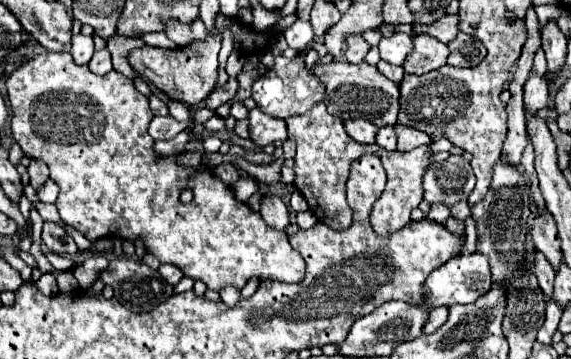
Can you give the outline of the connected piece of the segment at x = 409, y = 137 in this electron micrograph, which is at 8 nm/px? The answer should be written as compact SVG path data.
M394 124L394 130L396 130L396 136L398 136L398 148L400 152L406 152L406 150L412 150L416 146L422 146L422 144L430 144L430 136L424 134L424 132L418 132L410 126L402 126L402 124Z

